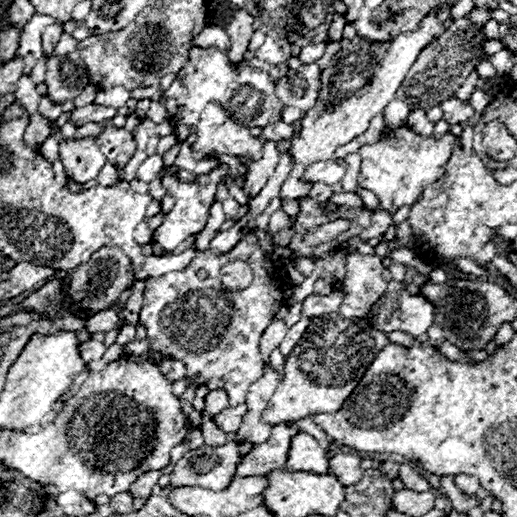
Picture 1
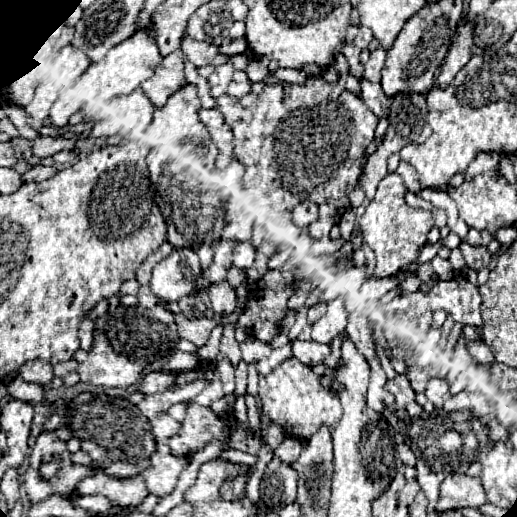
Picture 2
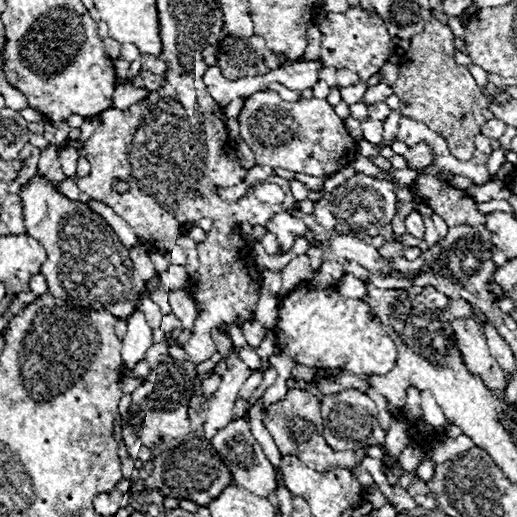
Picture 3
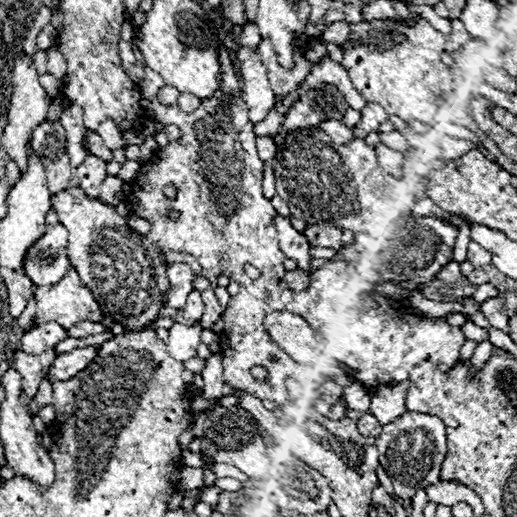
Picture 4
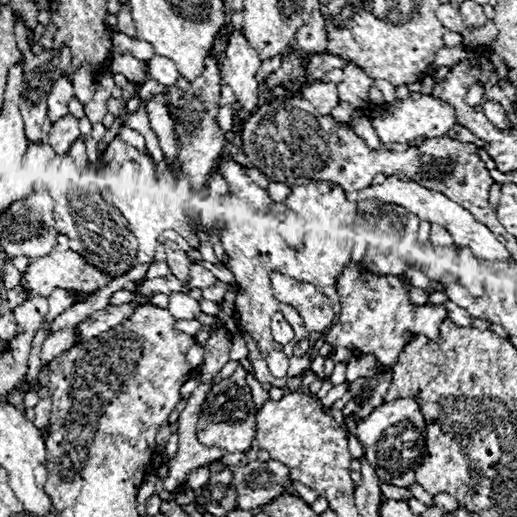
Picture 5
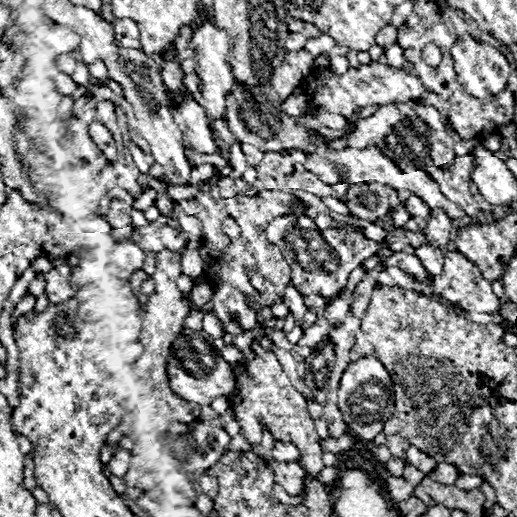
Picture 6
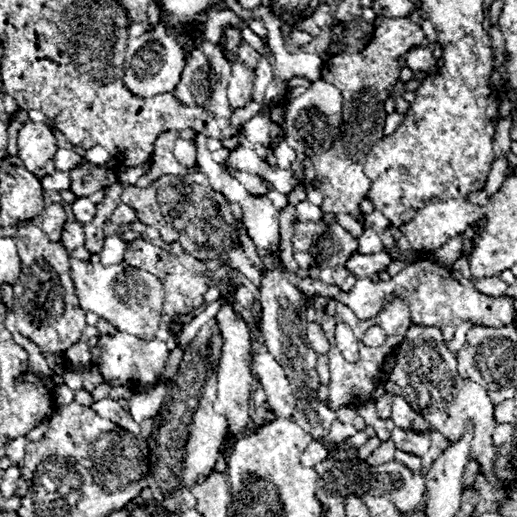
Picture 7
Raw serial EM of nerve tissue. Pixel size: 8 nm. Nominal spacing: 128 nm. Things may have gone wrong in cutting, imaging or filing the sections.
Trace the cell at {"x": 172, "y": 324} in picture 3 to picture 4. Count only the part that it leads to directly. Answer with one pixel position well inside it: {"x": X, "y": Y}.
{"x": 196, "y": 366}

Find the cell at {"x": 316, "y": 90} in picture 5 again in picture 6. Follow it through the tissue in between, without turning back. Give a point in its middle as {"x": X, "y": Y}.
{"x": 289, "y": 75}

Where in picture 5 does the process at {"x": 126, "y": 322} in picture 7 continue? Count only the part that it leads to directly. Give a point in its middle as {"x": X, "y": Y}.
{"x": 429, "y": 205}

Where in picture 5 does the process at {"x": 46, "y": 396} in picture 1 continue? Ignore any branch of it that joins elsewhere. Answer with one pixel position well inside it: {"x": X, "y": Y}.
{"x": 178, "y": 10}

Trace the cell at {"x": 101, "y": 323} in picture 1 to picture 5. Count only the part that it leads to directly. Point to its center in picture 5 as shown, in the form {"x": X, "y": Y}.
{"x": 163, "y": 69}

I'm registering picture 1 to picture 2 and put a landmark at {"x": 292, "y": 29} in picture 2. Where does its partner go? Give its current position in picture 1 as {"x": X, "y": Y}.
{"x": 138, "y": 409}

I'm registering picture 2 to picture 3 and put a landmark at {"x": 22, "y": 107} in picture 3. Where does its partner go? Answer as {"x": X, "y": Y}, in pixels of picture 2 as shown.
{"x": 245, "y": 9}

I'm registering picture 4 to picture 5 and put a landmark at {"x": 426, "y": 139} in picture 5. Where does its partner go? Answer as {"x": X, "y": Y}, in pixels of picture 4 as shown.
{"x": 455, "y": 158}

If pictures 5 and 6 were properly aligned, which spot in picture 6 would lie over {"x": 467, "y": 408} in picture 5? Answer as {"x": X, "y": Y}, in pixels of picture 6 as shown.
{"x": 430, "y": 368}

